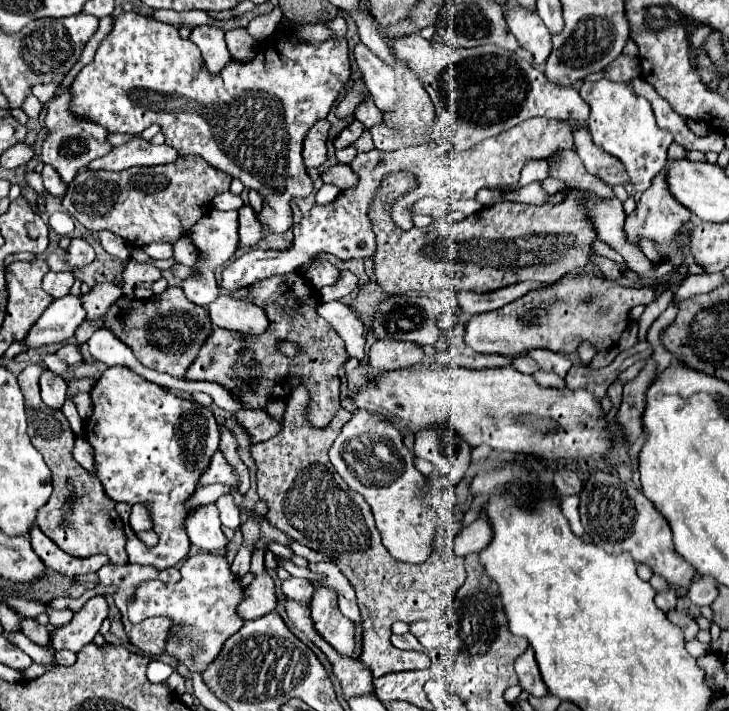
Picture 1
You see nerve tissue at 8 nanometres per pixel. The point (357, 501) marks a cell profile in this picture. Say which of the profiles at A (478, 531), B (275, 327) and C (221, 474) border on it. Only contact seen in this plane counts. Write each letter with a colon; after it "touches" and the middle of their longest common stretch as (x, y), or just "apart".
A: touches (456, 555)
B: touches (305, 409)
C: apart

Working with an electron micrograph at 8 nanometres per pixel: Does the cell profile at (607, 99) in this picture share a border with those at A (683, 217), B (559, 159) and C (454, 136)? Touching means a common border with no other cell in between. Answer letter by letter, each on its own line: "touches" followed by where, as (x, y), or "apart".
A: touches (653, 178)
B: apart
C: touches (585, 103)

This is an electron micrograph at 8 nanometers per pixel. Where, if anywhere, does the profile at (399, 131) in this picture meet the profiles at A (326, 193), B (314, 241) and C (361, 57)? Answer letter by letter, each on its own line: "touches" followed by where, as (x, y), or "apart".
A: apart
B: touches (383, 151)
C: touches (395, 102)

